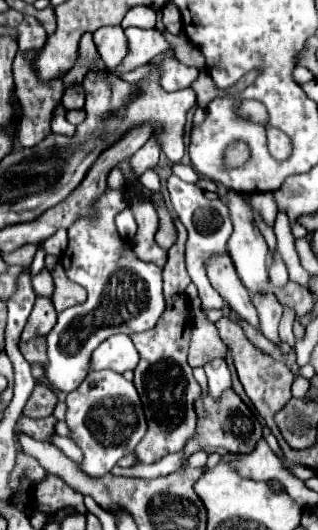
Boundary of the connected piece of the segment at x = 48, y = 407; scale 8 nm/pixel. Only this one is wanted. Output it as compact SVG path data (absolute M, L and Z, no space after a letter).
M37 383L37 387L33 389L23 415L27 417L47 417L53 413L55 405L57 405L57 393L47 385L47 383Z

